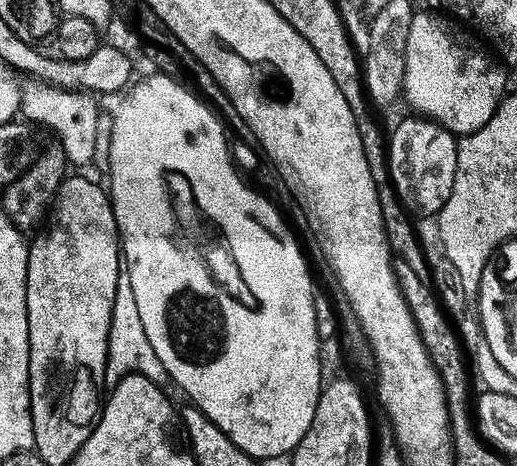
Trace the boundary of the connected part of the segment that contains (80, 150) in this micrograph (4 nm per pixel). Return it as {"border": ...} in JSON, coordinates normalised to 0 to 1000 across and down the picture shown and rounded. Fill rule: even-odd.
{"border":[[[60,163],[39,172],[41,251],[56,264],[81,266],[101,275],[120,307],[126,341],[139,354],[170,356],[190,326],[190,305],[197,300],[193,283],[195,230],[180,204],[161,195],[112,191]]]}

